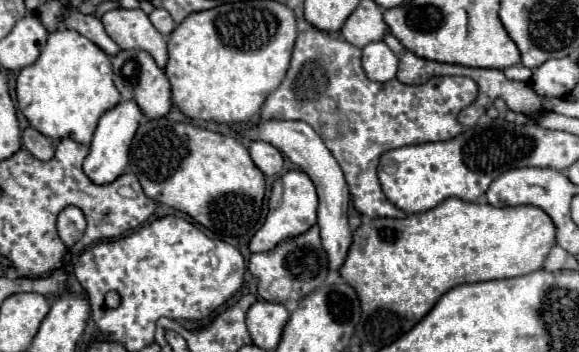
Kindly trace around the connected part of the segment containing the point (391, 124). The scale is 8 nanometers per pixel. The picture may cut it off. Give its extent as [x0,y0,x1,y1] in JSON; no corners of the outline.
[262,30,478,218]

